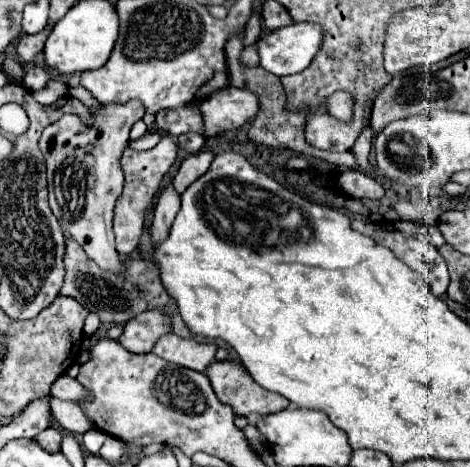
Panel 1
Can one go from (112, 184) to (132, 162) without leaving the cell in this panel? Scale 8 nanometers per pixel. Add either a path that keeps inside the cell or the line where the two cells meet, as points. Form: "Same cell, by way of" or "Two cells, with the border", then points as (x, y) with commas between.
Two cells, with the border (124, 258), (117, 252), (112, 223), (116, 201), (121, 196), (124, 188), (125, 175), (123, 167), (120, 165), (120, 159), (124, 149), (128, 147)

